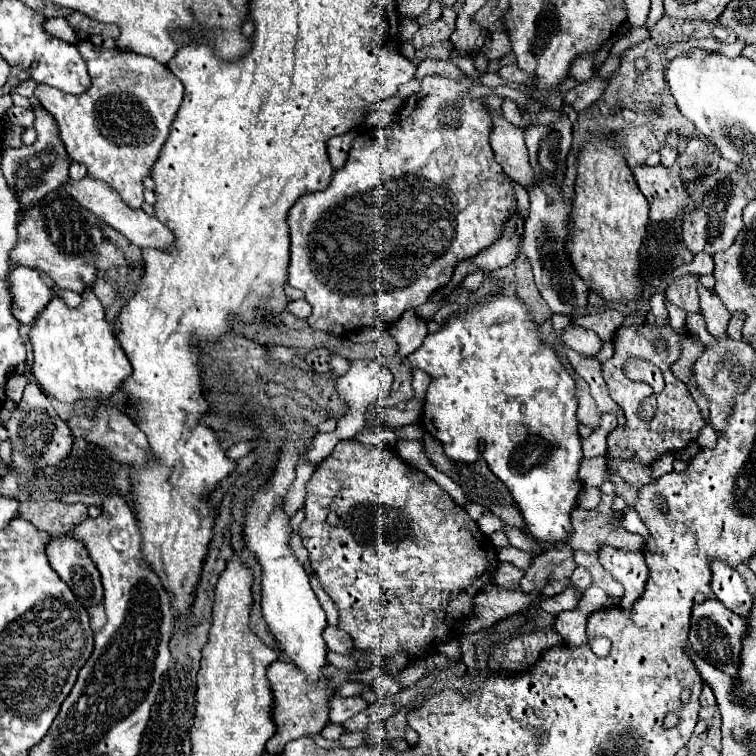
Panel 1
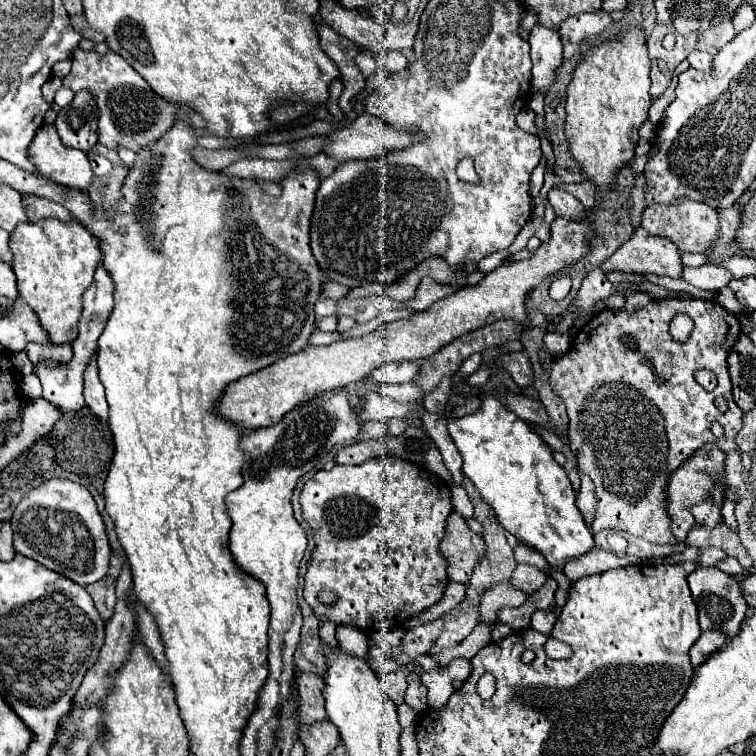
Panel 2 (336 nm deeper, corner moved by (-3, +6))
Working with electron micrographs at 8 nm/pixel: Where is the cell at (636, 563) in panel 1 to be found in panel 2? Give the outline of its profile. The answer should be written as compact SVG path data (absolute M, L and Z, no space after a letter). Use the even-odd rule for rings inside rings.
M664 298L652 300L642 310L632 314L628 314L626 310L602 310L594 314L588 324L578 330L570 350L560 358L554 358L550 386L556 394L560 394L568 408L568 442L582 480L576 506L592 532L600 532L602 528L620 528L652 544L676 544L676 536L670 528L672 518L666 510L666 486L670 474L678 470L704 444L716 444L718 448L736 448L734 438L742 428L742 410L732 400L726 358L728 350L732 350L732 346L736 344L740 332L742 328L738 318L714 300ZM676 314L688 314L694 322L694 328L684 342L678 342L670 336L670 322ZM622 334L630 334L636 338L634 350L626 348L620 342ZM696 368L710 368L718 376L718 386L712 392L706 392L694 380L692 372ZM656 372L666 378L664 386L656 384ZM716 396L724 396L728 400L726 412L720 412L714 406ZM712 422L722 424L726 432L724 438L718 440L710 432Z

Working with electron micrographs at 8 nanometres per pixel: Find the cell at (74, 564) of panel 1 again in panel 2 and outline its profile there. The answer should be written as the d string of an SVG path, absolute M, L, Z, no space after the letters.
M52 478L30 488L12 514L14 550L38 564L64 574L76 584L92 584L102 580L110 568L110 542L102 514L88 488L78 482Z

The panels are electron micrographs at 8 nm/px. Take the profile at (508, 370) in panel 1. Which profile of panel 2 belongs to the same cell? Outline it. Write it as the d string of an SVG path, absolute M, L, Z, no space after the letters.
M484 396L480 410L474 414L448 418L448 430L464 458L462 472L474 482L480 496L496 510L498 522L512 536L516 536L520 544L538 550L554 568L562 568L568 560L594 550L594 534L574 504L576 492L572 490L564 468L552 458L552 450L546 446L546 442L524 420L508 412L500 396Z

